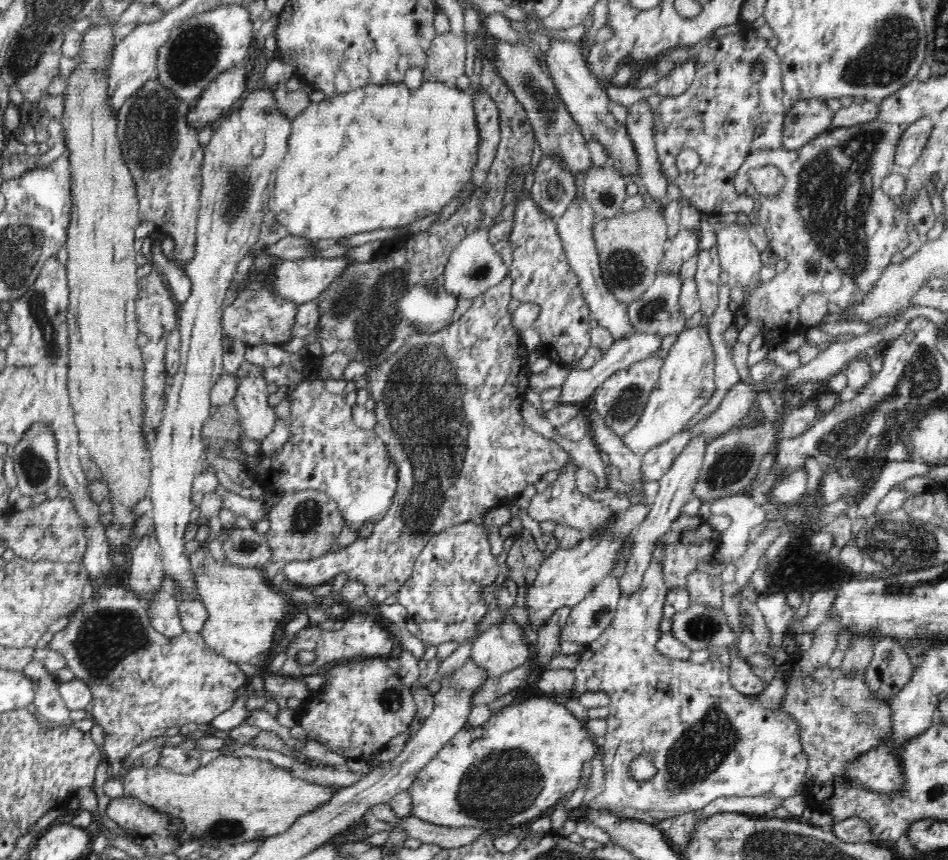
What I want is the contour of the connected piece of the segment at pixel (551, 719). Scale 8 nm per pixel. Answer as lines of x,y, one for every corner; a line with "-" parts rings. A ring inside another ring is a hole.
540,697
518,698
514,705
494,712
482,726
465,726
418,772
407,789
412,799
411,814
438,826
482,828
486,832
506,832
514,826
524,826
551,812
560,800
571,796
580,786
582,766
597,752
594,737
587,726
565,708
562,699
549,702

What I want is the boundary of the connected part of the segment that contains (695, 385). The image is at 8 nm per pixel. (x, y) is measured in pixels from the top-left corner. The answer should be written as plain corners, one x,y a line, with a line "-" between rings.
702,323
693,328
686,326
686,328
678,334
678,340
672,346
670,352
668,352
668,356
663,360
657,385
649,394
648,402
646,403
640,420
628,434
623,436
623,442
625,442
625,445
632,452
644,455
648,450
652,450
654,446
658,446
658,444
662,444
669,438
672,438
677,432
682,431
682,428
684,428
688,420
690,420
702,406
706,406
708,400
712,398
716,390
715,362
714,348
712,348
712,343
710,343
710,333
708,329
708,323

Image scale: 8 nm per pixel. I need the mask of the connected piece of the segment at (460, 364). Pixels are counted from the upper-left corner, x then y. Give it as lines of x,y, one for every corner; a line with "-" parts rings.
507,278
502,280
496,286
490,287
484,294
473,298
470,308
459,318
459,321
451,322
449,325
437,332
425,332
422,334
411,335
396,354
378,364
376,368
368,369
368,390
376,402
374,409
376,415
376,424
373,431
382,439
385,447
388,449
389,457
398,467
397,489
394,496
394,504
390,506
388,512
373,526
373,532
366,539
356,539
352,544
346,547
337,547
332,551
324,553
318,558
307,561
289,562
283,566
283,573
288,585
298,584
307,588
320,586
321,584
332,581
337,574
348,575
348,581
355,580
365,586
365,595
374,603
383,603
388,596
392,596
401,589
401,586
410,578
416,559
420,556
426,543
434,534
443,531
445,528
454,526
474,519
478,514
484,514
491,509
506,506
510,501
516,501
518,496
524,491
528,484
533,484
544,477
550,470
565,470
570,462
570,454
566,452
552,439
545,438
543,435
536,434
530,427
527,427
520,407
524,402
526,392
529,387
529,366
526,358
527,352
520,336
515,333
511,326
511,314
508,313
508,304
511,299
512,280

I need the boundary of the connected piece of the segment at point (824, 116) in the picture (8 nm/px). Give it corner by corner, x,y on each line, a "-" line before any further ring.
800,99
787,107
782,134
784,149
798,150
832,128
834,112
822,99

